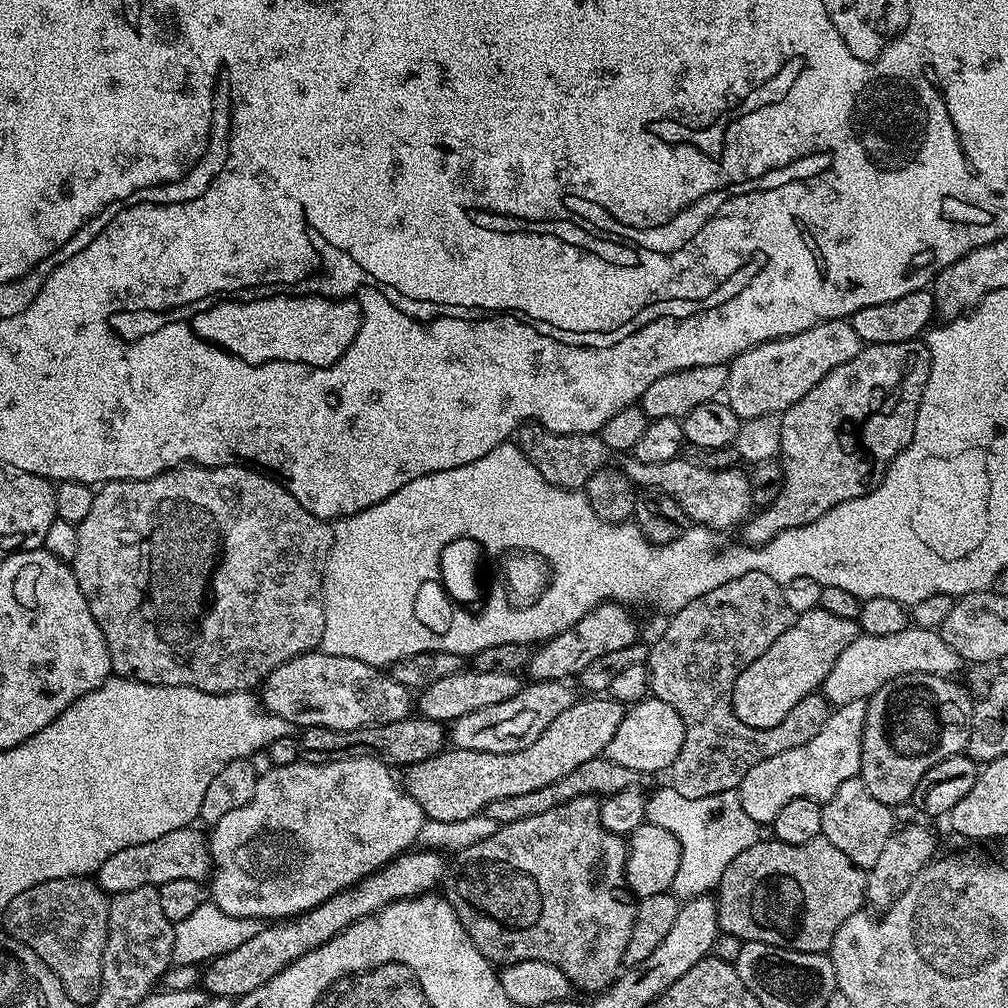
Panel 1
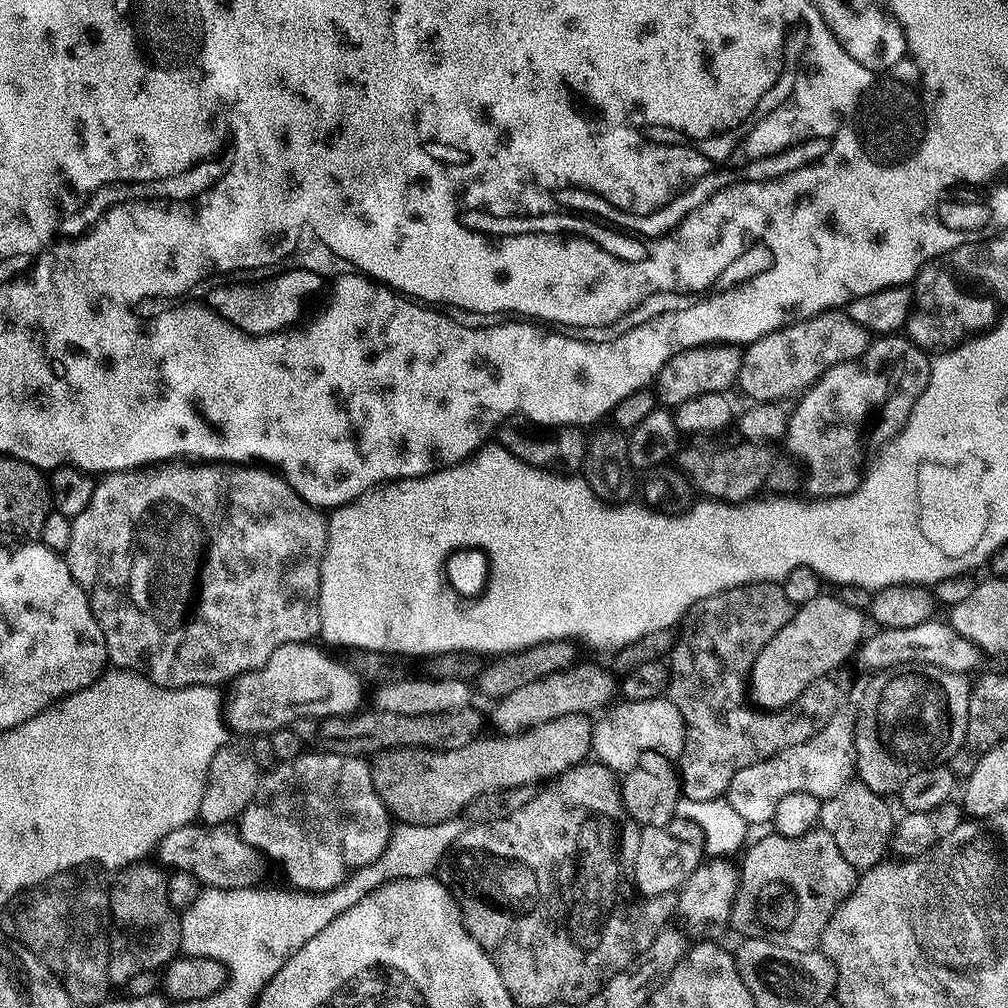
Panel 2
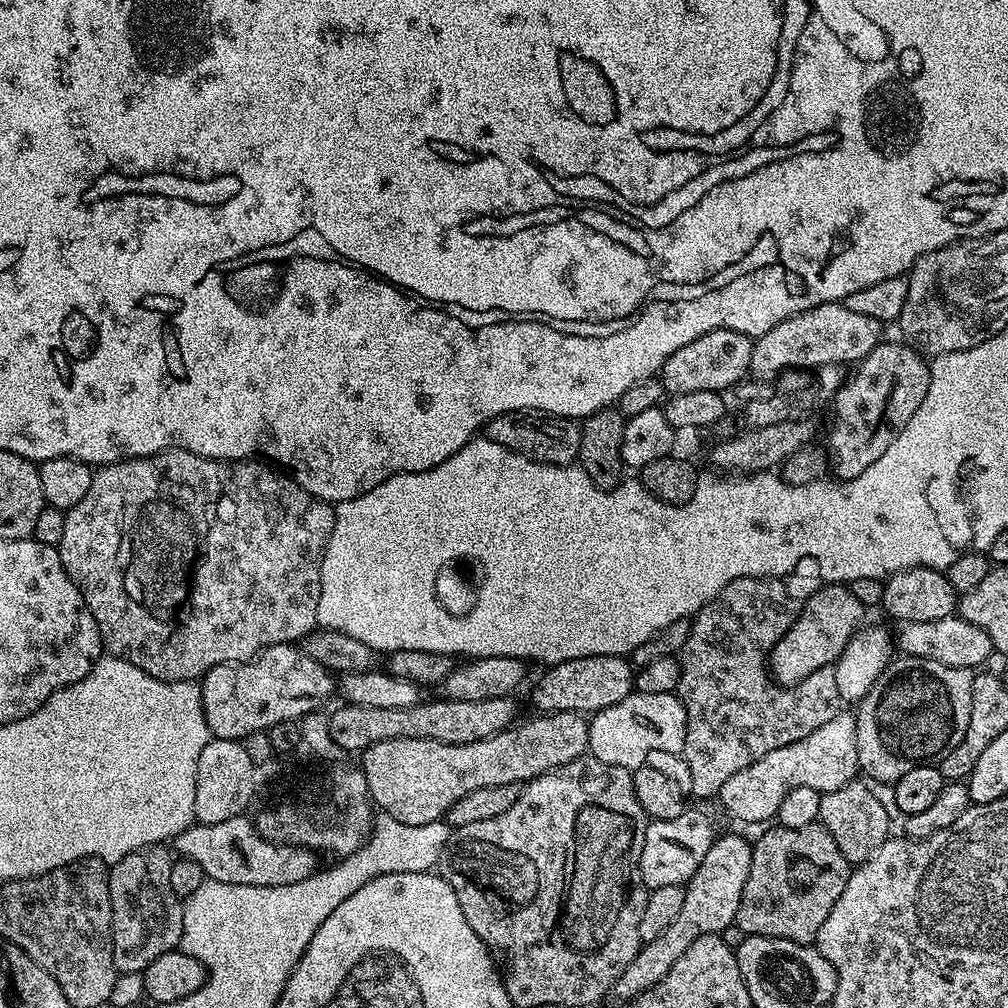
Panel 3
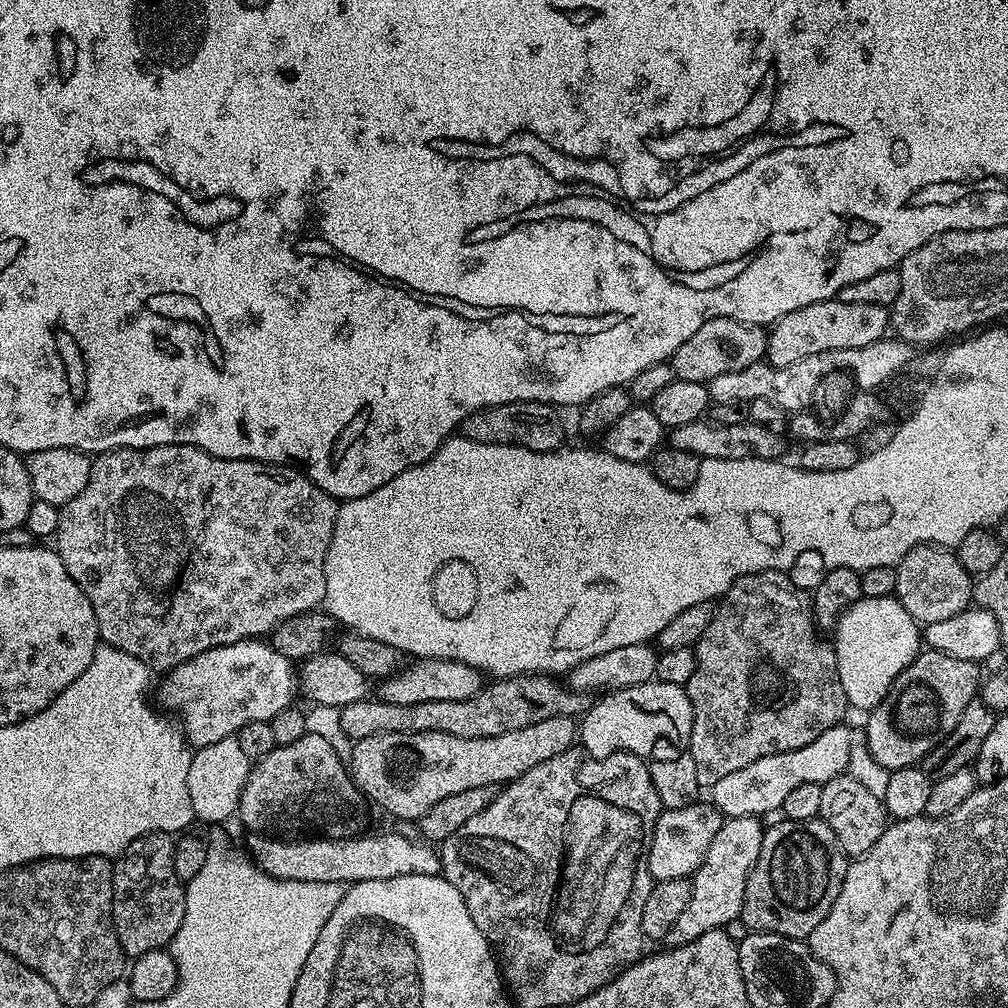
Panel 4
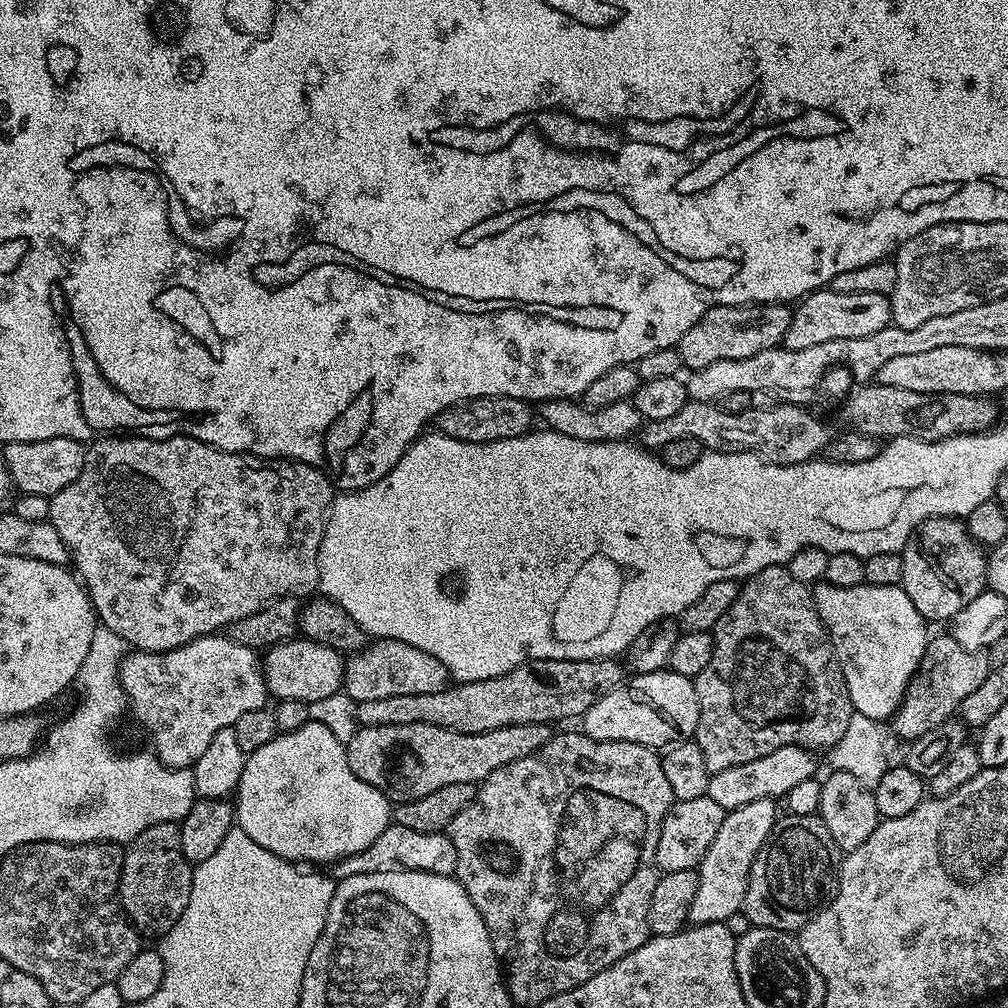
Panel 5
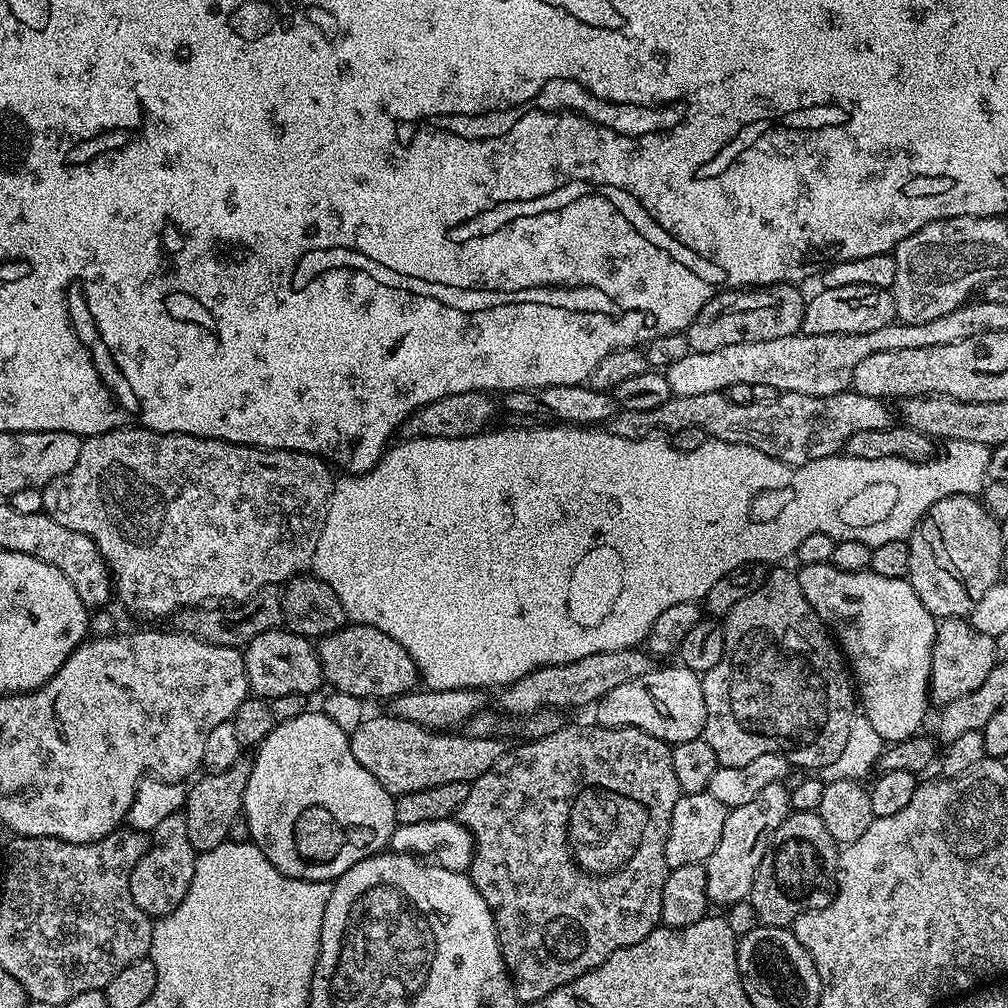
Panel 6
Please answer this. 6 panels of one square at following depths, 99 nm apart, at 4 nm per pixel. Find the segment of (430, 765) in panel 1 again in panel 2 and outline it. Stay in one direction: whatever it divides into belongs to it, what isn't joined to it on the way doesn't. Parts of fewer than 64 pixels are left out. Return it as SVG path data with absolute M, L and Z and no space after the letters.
M576 713L554 718L516 735L493 734L489 740L477 738L458 750L439 752L433 748L390 748L371 761L372 777L382 802L388 807L389 817L405 824L437 824L443 820L457 819L467 809L468 803L482 794L517 788L523 784L536 786L585 763L592 752L593 729L591 715Z

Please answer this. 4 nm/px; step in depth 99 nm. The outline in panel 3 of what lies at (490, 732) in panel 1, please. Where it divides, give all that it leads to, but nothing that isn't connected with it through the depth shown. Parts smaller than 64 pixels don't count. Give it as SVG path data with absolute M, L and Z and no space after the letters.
M587 656L553 664L536 684L532 700L543 713L579 712L595 714L634 691L634 668L623 656Z

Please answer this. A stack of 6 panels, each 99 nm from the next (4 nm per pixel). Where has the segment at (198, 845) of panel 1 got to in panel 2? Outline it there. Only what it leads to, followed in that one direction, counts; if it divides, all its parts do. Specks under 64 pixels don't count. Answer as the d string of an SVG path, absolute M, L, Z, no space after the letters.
M193 822L182 826L178 830L170 830L170 834L166 834L166 838L162 838L158 845L158 853L160 852L159 863L163 865L165 869L175 870L178 872L189 872L194 874L194 878L198 878L201 885L207 886L209 888L251 888L253 886L259 885L261 883L260 875L264 872L264 864L266 865L265 857L261 856L255 848L251 848L249 844L240 837L239 831L235 827L226 824L201 824L199 822Z

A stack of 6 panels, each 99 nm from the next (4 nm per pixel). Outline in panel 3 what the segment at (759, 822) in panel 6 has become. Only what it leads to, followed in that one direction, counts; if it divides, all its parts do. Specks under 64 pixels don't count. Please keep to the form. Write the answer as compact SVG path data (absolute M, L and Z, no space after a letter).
M717 835L712 841L710 851L706 858L702 858L702 866L688 879L684 888L684 901L682 902L682 914L670 922L667 930L662 930L654 942L644 944L640 952L622 970L622 974L616 979L616 985L612 987L611 995L617 996L621 1002L633 1000L635 996L641 996L646 990L650 990L666 974L670 974L670 966L690 950L690 942L694 942L703 936L714 936L726 926L736 923L738 906L742 898L742 886L746 886L746 878L750 874L750 862L752 861L752 844L744 841L740 836Z

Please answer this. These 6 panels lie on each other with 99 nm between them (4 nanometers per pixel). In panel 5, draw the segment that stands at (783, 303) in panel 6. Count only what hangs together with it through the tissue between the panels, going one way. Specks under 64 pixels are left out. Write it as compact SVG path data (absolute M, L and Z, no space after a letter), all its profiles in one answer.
M769 304L766 310L760 306L718 306L708 308L686 334L682 334L678 351L685 369L695 370L710 366L710 362L722 362L734 358L750 358L762 350L779 348L790 326L793 309L788 304Z

